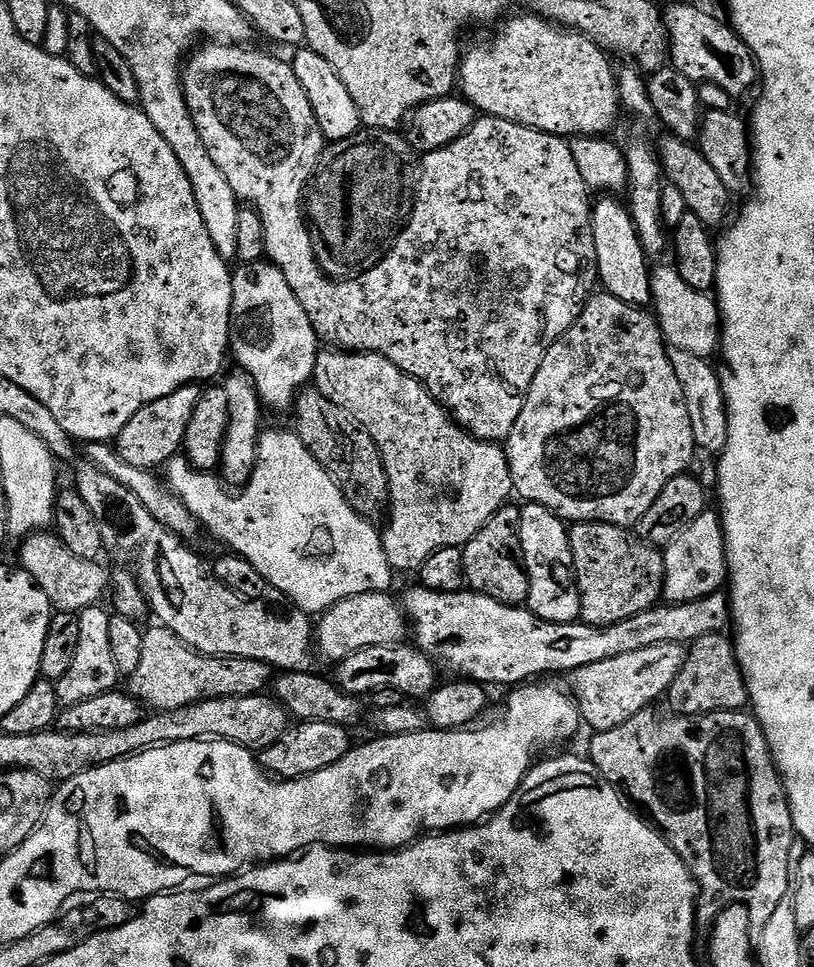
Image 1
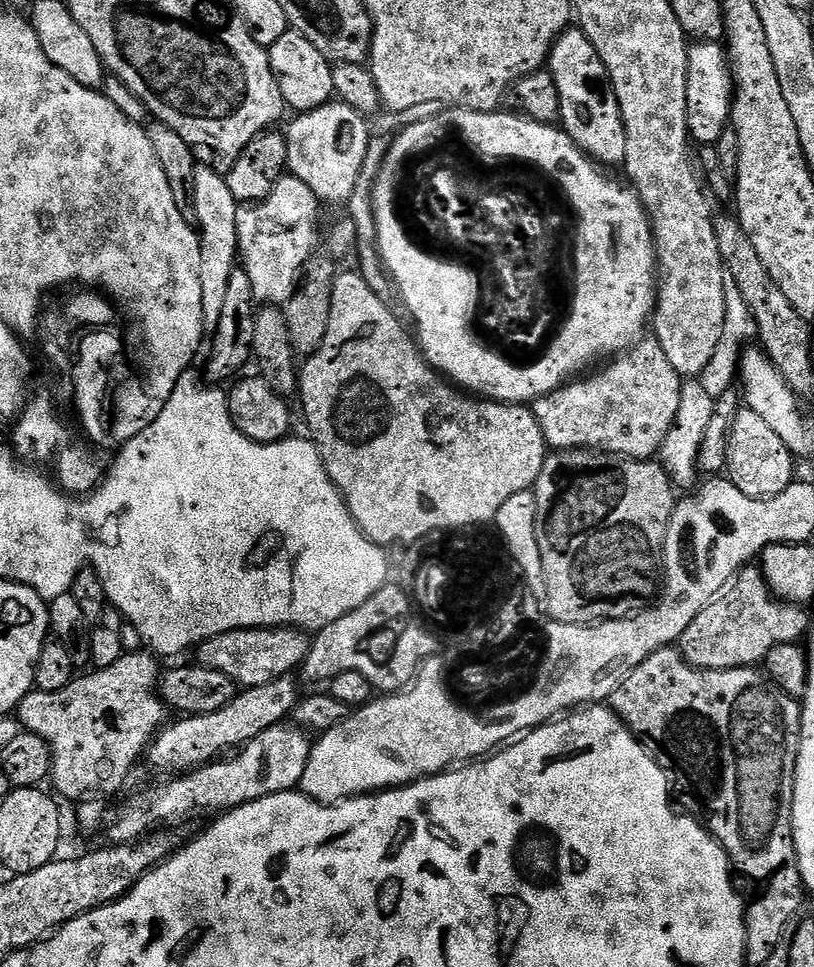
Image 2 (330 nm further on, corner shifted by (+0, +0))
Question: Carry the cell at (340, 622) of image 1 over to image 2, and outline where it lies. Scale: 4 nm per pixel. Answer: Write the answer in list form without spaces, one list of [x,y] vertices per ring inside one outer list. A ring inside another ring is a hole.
[[[243,628],[220,632],[195,649],[199,667],[213,668],[230,678],[241,689],[262,686],[295,673],[308,657],[309,637],[298,628]]]

